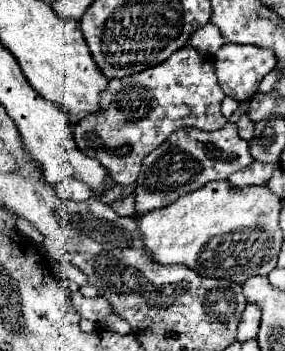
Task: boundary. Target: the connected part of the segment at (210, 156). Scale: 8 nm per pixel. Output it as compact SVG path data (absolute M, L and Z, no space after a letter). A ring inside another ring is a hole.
M227 123L223 129L211 133L199 129L179 129L143 159L135 191L137 213L141 215L145 211L165 207L177 201L181 195L201 189L209 181L227 179L231 173L247 169L247 165L253 165L253 161L255 159L249 153L249 143L239 137L235 123Z

